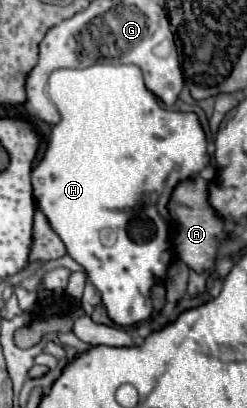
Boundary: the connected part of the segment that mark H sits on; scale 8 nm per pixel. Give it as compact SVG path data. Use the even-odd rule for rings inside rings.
M95 64L83 70L55 70L49 78L49 96L55 102L61 120L51 128L49 132L49 140L47 140L47 150L43 154L43 158L37 162L37 166L31 172L31 186L33 186L33 200L35 200L35 208L41 210L45 214L45 218L49 220L51 228L55 230L55 234L63 240L67 254L79 262L83 266L83 270L87 272L89 280L95 284L95 288L101 292L101 300L109 312L109 318L115 324L137 324L143 322L151 316L151 286L155 282L161 282L167 266L171 264L173 252L171 242L169 242L169 214L167 214L167 200L171 196L171 190L177 182L191 178L193 174L197 174L199 170L203 170L205 166L209 166L209 154L207 154L207 140L205 140L205 132L199 124L199 118L195 114L185 114L185 112L169 112L165 108L161 108L161 104L157 104L157 98L145 88L143 84L143 76L141 70L137 66L127 66L127 64Z

